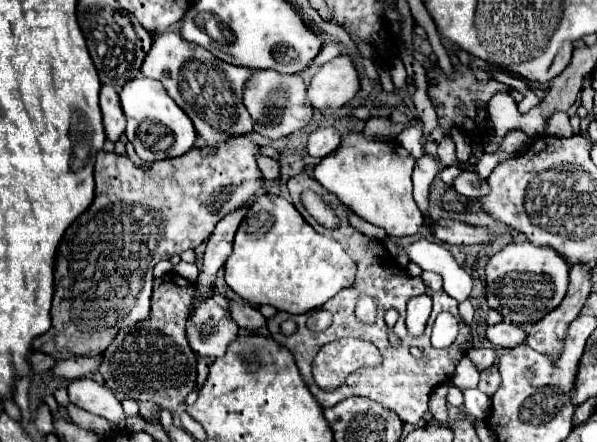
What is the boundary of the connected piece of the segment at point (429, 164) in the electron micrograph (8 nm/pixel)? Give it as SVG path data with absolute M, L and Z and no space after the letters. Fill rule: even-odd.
M424 151L424 155L418 159L416 169L414 169L414 199L418 203L418 209L424 213L424 217L428 217L428 187L434 181L434 177L438 175L438 163Z

